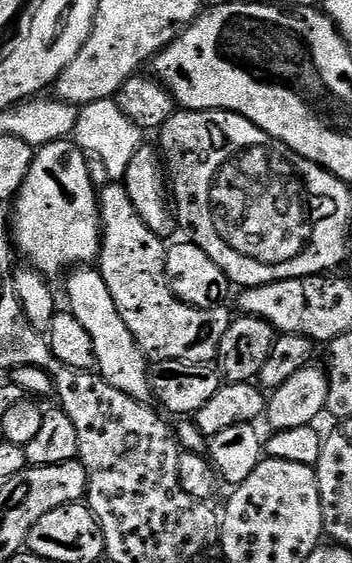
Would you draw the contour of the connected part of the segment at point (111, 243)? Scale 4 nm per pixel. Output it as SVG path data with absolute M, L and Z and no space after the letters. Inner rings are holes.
M110 182L107 185L106 189L98 192L100 247L96 270L104 278L104 286L108 286L108 294L112 294L112 302L116 302L116 310L120 318L124 318L124 326L128 326L138 349L150 362L179 360L184 364L209 365L217 361L220 342L224 342L224 334L228 334L232 313L226 306L194 308L174 297L164 275L168 248L162 245L165 244L163 237L157 236L140 218L140 214L136 214L136 206L132 206L132 198L128 198L121 183Z

